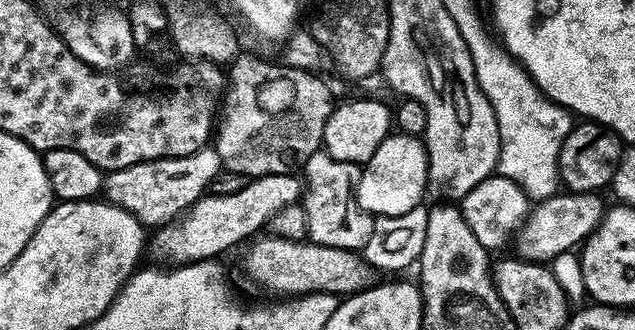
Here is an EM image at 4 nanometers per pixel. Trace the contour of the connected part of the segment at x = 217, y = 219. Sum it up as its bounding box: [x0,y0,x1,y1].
[150,173,302,267]

